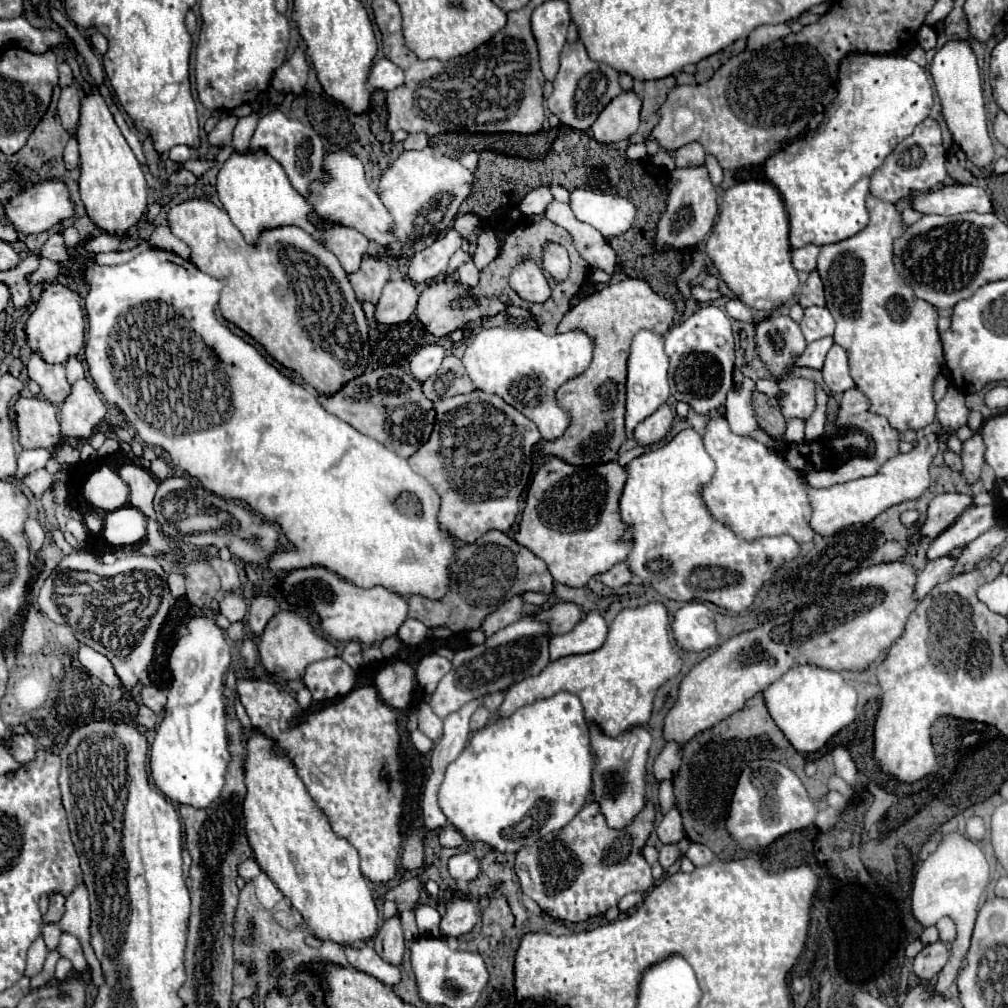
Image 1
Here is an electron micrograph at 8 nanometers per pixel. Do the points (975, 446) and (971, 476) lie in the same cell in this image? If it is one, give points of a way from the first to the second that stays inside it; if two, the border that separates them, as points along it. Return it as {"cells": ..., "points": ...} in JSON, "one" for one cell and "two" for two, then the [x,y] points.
{"cells":"one","points":[[977,458],[967,474]]}

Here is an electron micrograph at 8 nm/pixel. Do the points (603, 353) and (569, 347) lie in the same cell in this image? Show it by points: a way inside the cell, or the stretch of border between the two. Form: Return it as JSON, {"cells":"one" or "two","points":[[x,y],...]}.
{"cells":"two","points":[[586,370],[592,362],[593,339],[590,339],[590,336],[582,333],[582,331],[569,330],[569,332],[560,332]]}

